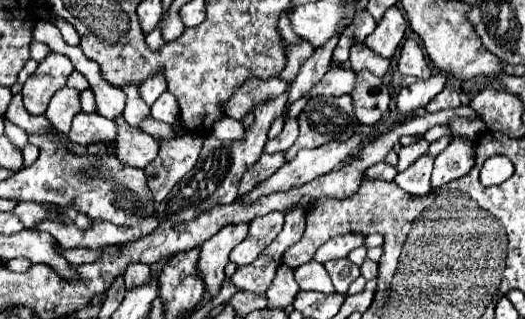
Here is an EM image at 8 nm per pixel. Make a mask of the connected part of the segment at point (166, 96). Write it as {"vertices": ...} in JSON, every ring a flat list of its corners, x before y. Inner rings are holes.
{"vertices":[[165,91,151,107,151,117,153,119,159,119,163,123,169,123,169,125,175,125,179,121,179,105,177,105,177,99]]}

